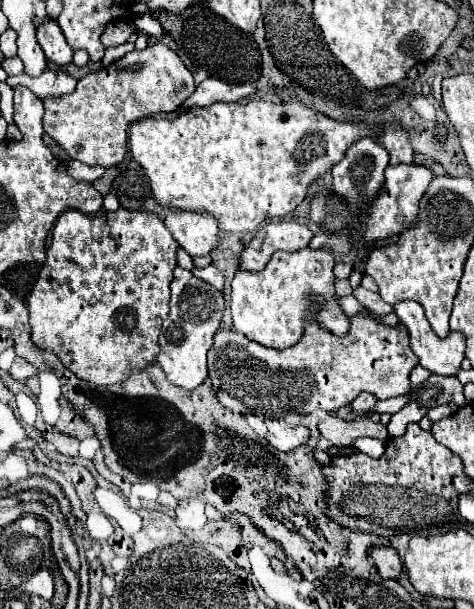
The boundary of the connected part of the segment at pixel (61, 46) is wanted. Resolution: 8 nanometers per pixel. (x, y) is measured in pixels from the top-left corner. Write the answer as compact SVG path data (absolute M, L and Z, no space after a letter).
M45 20L37 28L37 40L45 52L45 58L57 66L65 66L73 60L73 48L65 42L63 32L55 20Z

